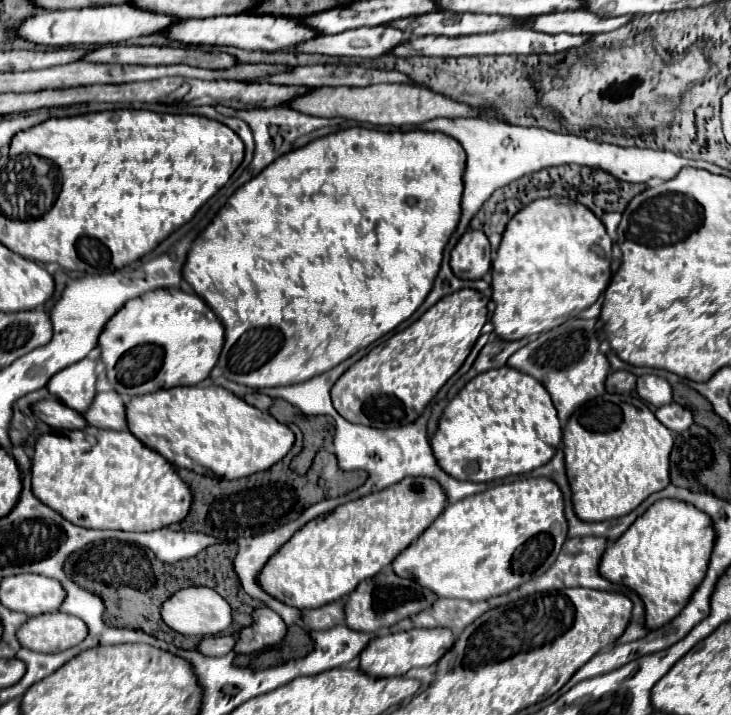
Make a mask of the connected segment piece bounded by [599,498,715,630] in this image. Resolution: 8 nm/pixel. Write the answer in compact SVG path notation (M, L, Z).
M663 498L655 502L653 506L649 506L645 514L639 516L621 538L617 538L613 544L607 546L607 550L601 556L599 572L609 582L625 584L641 596L645 604L645 628L655 630L671 622L681 612L681 608L687 604L697 584L701 584L703 574L707 572L707 562L711 556L713 544L715 544L715 532L711 526L711 518L705 512L697 510L695 506L687 502Z

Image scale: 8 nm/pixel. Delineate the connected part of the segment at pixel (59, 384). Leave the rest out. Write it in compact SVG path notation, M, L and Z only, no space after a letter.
M87 358L79 360L79 364L71 364L71 368L63 368L63 372L57 372L47 382L47 390L55 400L83 414L95 398L95 380L95 362Z

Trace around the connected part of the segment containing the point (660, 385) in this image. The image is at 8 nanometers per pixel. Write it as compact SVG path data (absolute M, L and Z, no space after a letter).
M639 376L637 378L637 394L653 404L653 406L665 406L673 400L673 394L671 394L671 386L667 380L659 378L659 376Z

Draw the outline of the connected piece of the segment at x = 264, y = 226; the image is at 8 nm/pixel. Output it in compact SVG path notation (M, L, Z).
M347 128L317 138L299 150L283 154L279 160L271 162L261 174L253 176L249 182L237 188L227 198L225 206L215 214L211 224L193 240L187 254L187 264L183 266L183 280L193 288L197 296L201 296L209 304L209 308L219 316L225 326L225 344L217 362L223 376L231 382L251 388L299 384L335 368L337 364L341 364L361 348L367 348L377 338L385 336L403 320L407 320L431 292L443 258L443 248L451 232L457 228L461 216L463 166L465 152L461 144L441 132Z

